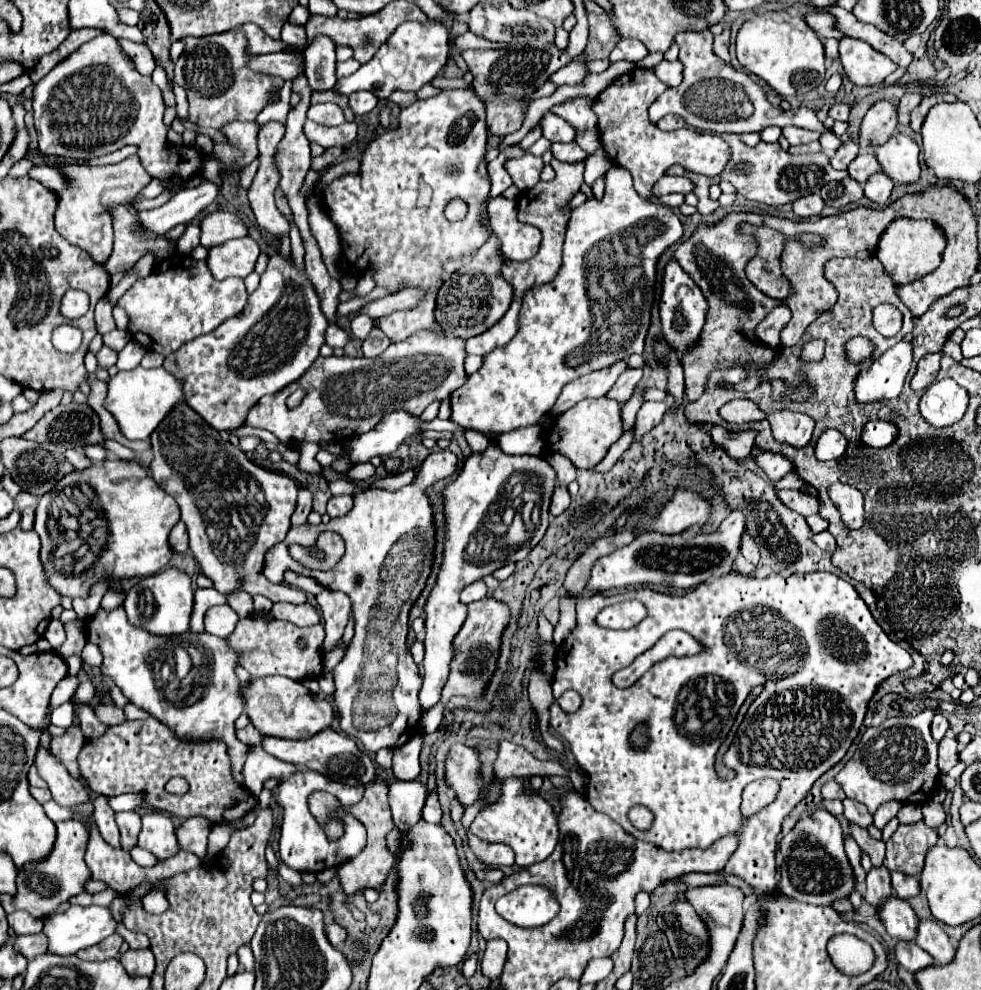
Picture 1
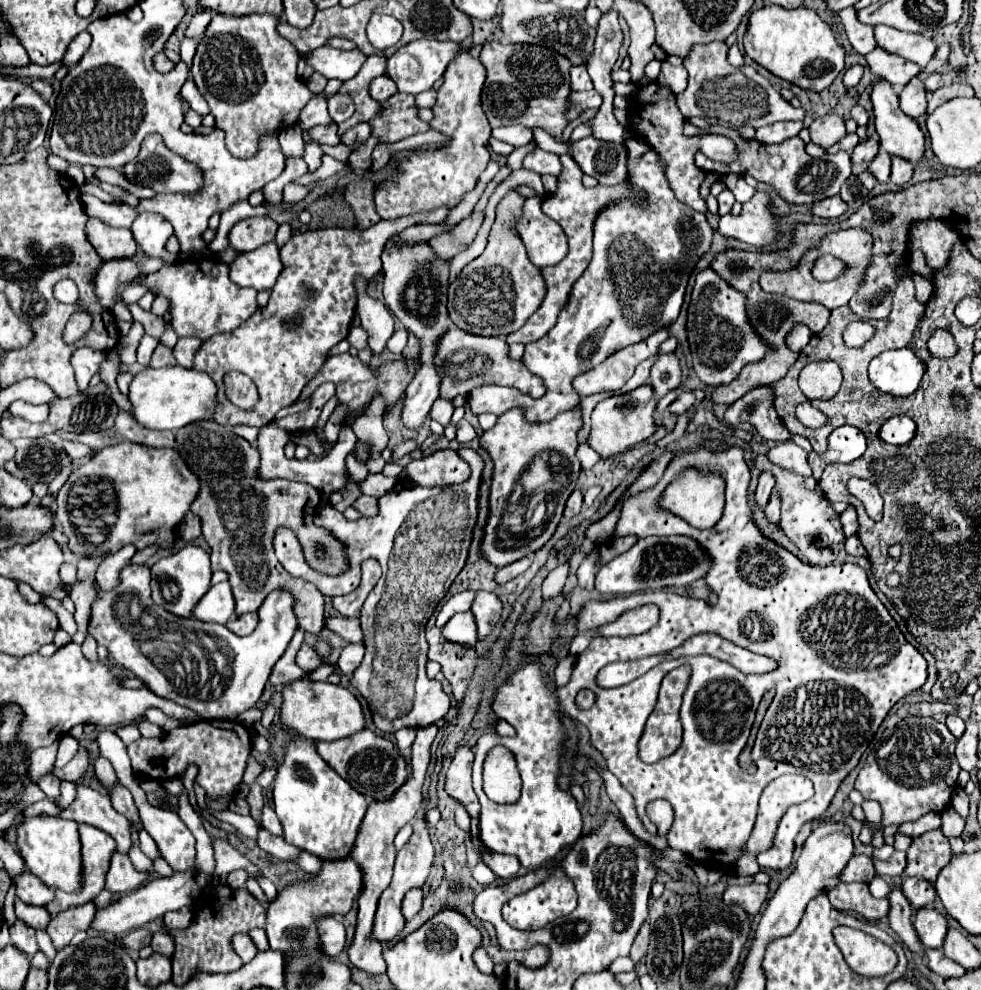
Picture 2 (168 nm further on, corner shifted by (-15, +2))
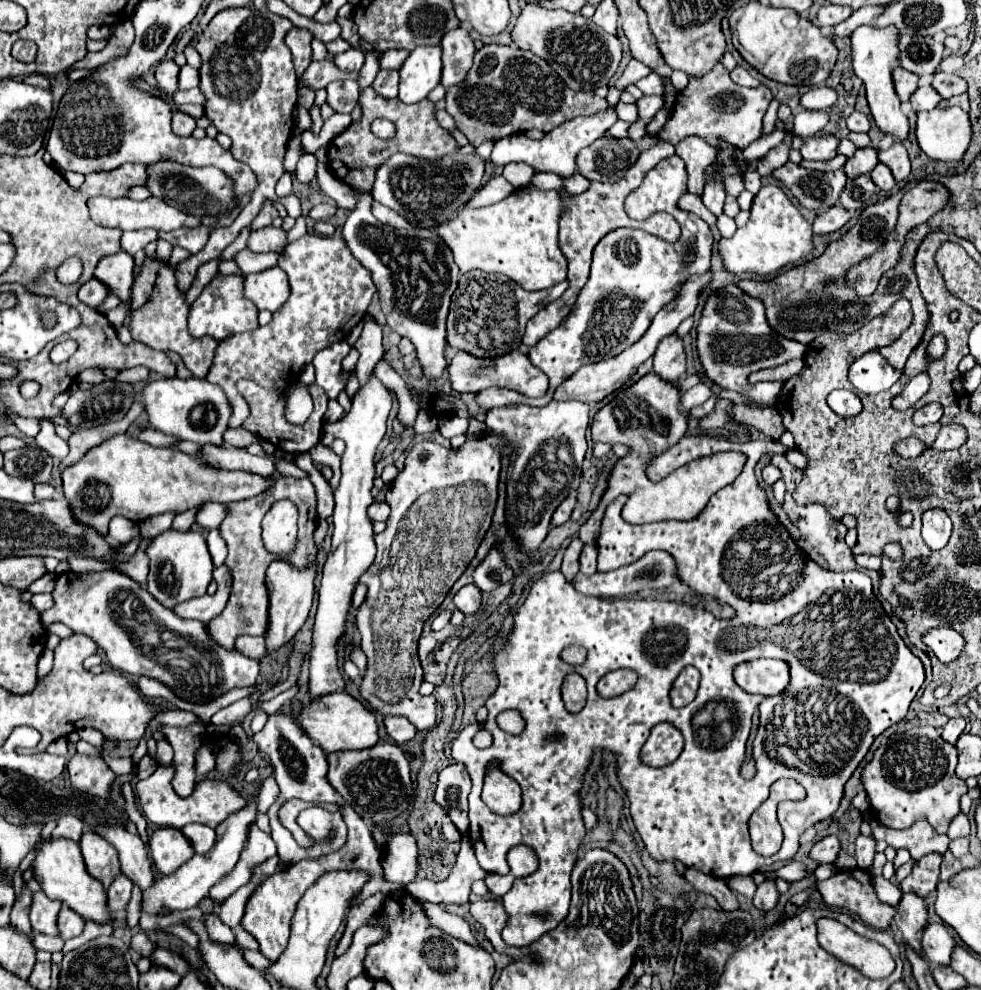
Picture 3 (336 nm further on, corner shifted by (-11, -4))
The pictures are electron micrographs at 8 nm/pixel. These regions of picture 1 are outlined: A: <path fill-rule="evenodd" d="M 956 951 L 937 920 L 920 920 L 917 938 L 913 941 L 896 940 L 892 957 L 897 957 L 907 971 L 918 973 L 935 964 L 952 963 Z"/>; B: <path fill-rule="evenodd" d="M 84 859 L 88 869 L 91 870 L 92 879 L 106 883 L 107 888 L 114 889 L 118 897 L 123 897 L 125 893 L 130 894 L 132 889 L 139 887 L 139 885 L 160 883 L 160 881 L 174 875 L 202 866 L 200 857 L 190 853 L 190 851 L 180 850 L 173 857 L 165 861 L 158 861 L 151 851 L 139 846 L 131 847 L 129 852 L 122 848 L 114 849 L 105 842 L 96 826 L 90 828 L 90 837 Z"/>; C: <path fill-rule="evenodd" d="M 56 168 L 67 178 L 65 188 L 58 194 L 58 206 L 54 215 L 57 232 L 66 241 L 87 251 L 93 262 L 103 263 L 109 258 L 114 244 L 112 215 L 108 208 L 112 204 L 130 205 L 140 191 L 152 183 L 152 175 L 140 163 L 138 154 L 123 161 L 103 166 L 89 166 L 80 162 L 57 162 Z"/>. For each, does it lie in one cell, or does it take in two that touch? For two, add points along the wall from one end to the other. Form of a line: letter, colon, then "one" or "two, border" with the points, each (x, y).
A: two, border (914, 939), (925, 951), (935, 963)
B: two, border (128, 852), (140, 866), (148, 867), (158, 862)
C: one

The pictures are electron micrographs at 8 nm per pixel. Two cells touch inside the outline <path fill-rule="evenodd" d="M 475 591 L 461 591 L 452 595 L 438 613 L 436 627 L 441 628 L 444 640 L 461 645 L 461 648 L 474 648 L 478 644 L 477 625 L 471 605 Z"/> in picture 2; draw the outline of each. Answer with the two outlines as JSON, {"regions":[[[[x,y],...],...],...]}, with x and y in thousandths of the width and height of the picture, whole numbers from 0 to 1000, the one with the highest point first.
{"regions":[[[[470,597],[461,601],[455,610],[451,613],[449,619],[446,619],[446,625],[444,625],[444,633],[453,633],[455,629],[460,625],[464,619],[469,617],[477,617],[480,615],[481,608],[484,604],[484,597]]],[[[481,616],[464,619],[455,631],[450,633],[450,640],[453,646],[463,652],[470,652],[470,655],[483,655],[488,645],[486,645],[486,631]]]]}

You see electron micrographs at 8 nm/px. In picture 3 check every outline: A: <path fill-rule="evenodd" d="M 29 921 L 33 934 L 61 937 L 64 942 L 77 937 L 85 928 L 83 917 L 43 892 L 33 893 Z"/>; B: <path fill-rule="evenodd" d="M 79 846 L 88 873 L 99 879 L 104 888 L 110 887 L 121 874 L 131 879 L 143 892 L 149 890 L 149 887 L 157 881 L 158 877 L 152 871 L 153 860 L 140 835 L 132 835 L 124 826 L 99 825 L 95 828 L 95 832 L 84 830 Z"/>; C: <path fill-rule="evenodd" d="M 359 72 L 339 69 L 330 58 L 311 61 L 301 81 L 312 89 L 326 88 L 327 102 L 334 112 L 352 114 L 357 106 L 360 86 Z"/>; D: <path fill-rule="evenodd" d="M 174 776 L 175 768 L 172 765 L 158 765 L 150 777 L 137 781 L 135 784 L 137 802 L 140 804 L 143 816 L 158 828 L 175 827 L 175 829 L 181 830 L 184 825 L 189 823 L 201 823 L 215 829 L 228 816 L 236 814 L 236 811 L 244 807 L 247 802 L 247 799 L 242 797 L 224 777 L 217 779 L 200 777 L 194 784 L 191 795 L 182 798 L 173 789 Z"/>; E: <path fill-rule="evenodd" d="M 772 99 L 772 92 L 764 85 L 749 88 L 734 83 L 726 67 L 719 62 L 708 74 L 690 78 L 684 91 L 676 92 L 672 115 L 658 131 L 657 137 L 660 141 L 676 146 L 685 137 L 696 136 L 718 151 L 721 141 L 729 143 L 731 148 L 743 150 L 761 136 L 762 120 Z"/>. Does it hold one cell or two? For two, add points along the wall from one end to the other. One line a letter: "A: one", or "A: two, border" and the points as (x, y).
A: two, border (63, 904), (58, 911), (56, 919), (59, 936)
B: two, border (94, 832), (103, 836), (117, 851), (122, 873)
C: two, border (357, 80), (350, 78), (334, 80), (324, 87)
D: one
E: one

